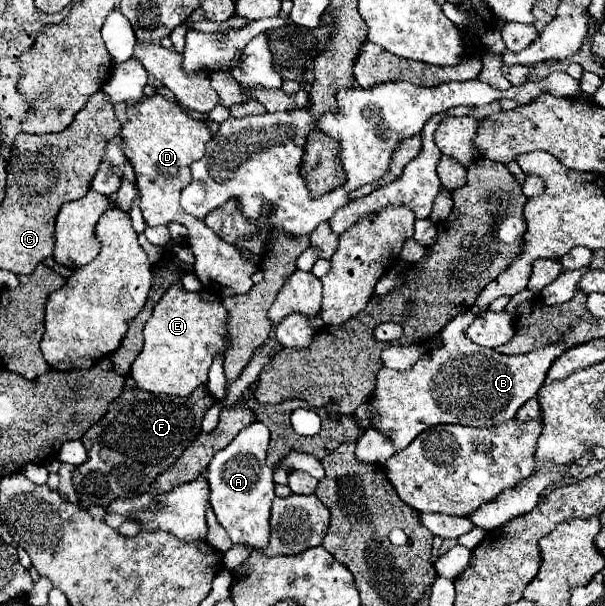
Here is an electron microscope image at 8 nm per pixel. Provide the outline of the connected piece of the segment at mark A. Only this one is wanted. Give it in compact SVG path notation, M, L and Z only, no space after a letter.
M256 421L242 429L242 433L238 433L226 449L218 451L208 465L206 477L212 489L210 505L234 545L262 549L270 541L270 505L276 495L272 469L266 465L268 441L268 427Z

